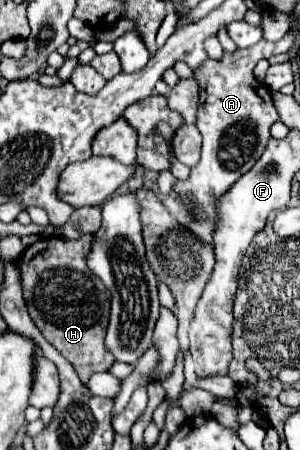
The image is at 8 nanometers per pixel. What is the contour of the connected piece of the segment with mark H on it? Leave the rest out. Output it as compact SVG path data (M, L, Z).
M84 234L78 240L46 236L28 246L16 260L20 274L24 274L22 290L32 322L42 336L68 362L72 362L84 384L94 372L106 372L114 362L104 348L104 336L110 318L110 292L86 266L90 244L90 234Z

